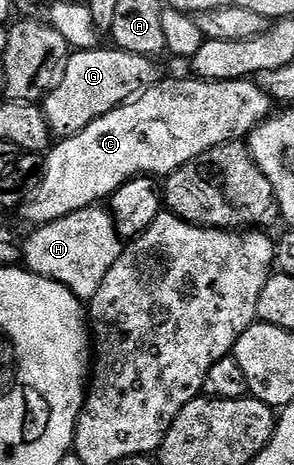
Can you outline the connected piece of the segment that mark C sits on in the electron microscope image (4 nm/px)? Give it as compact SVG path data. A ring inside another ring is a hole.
M195 76L187 77L165 77L144 93L136 95L132 101L106 112L106 116L98 116L98 120L82 128L82 132L59 139L47 151L42 184L38 184L34 196L30 196L30 200L19 207L18 214L29 222L29 227L45 226L54 220L62 220L67 214L103 203L111 199L114 191L122 188L122 184L132 178L173 174L178 168L182 168L182 164L210 152L210 148L247 139L273 113L272 97L262 92L255 81L239 78L229 82L203 82Z

